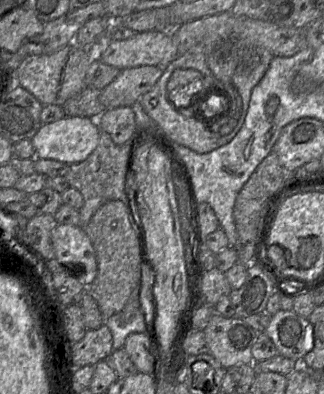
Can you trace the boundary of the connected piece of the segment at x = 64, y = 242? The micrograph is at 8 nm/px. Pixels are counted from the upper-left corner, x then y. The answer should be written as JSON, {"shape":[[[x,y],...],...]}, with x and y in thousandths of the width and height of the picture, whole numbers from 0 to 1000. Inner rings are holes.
{"shape":[[[176,569],[157,586],[167,655],[259,726],[299,695],[299,662],[284,617],[247,571]]]}

